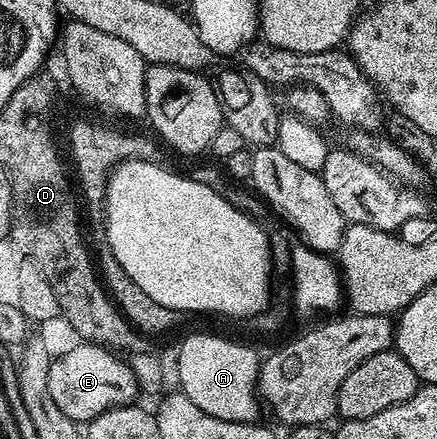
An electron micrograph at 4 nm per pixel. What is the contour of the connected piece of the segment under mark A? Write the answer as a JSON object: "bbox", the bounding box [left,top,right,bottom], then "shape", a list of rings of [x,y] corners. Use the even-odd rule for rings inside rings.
{"bbox":[178,333,261,423],"shape":[[[195,333],[179,345],[178,388],[205,415],[237,423],[258,422],[261,401],[257,396],[259,384],[260,354],[255,354],[247,345],[230,341],[227,337],[214,337],[211,333]]]}

